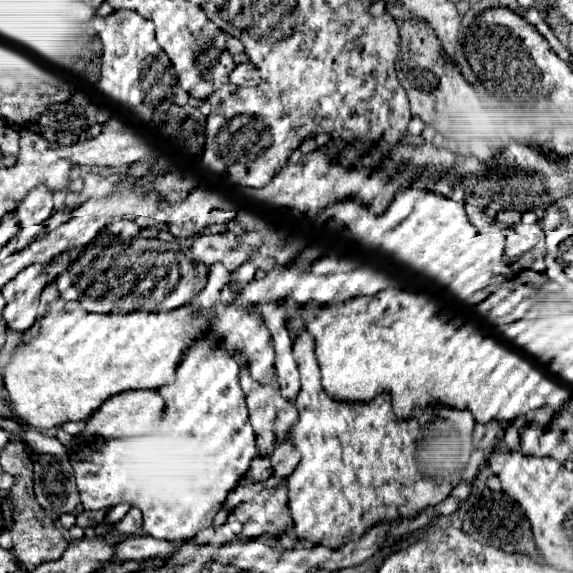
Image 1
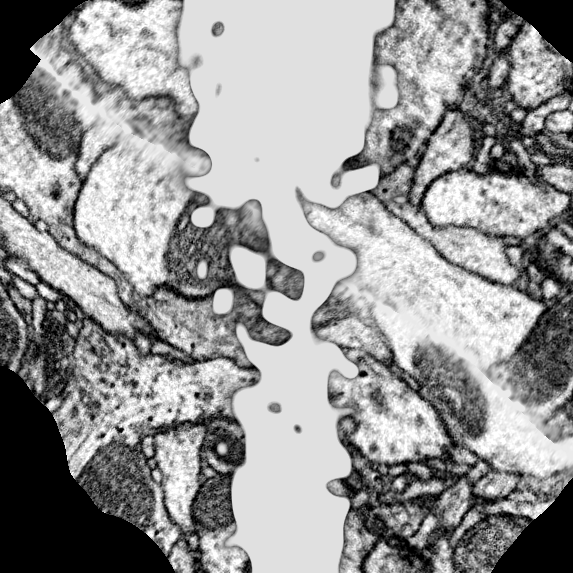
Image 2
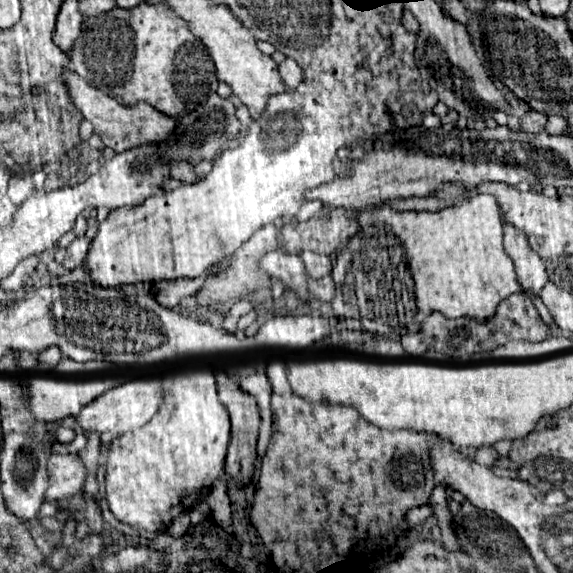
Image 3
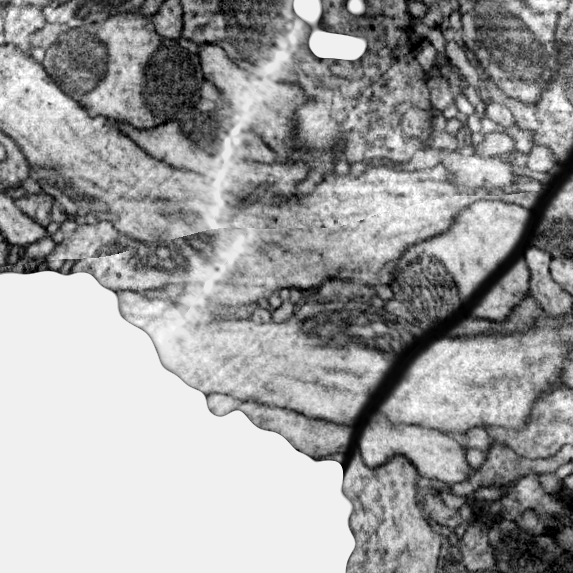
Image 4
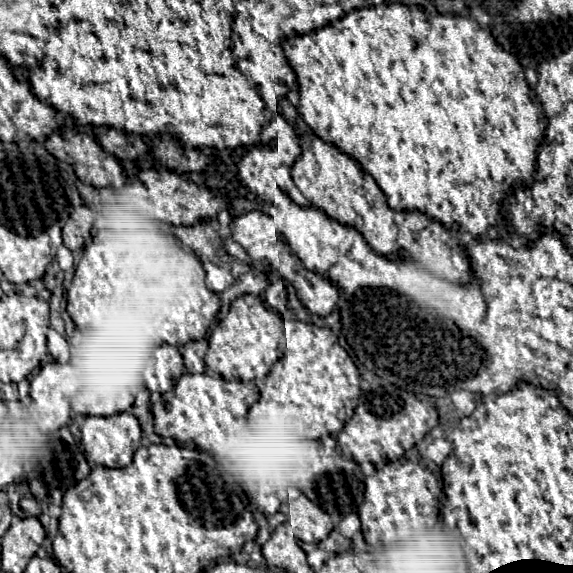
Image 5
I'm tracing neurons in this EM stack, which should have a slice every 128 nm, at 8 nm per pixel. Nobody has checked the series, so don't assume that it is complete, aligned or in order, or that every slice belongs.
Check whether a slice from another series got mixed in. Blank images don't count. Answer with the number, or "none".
5

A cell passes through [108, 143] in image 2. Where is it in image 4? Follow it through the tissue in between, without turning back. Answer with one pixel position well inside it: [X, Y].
[551, 299]

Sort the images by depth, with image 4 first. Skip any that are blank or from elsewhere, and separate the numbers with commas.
4, 2, 3, 1

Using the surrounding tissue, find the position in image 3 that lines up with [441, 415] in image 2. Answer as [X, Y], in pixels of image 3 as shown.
[89, 299]

